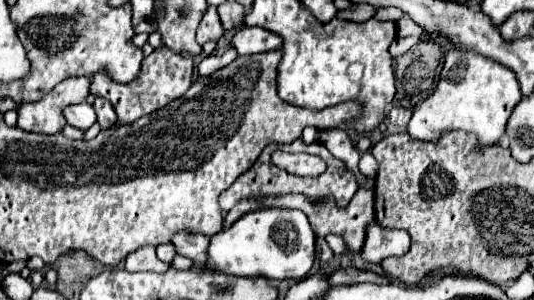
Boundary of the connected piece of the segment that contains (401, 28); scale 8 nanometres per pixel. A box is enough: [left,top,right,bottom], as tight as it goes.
[397,17,423,37]

